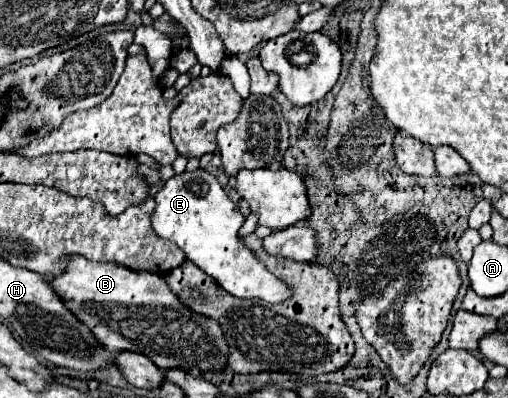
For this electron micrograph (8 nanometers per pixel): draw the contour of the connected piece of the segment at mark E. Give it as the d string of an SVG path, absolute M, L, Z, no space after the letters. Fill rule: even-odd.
M193 170L183 172L167 180L167 184L155 196L157 208L151 218L151 226L159 238L175 242L193 262L201 268L215 284L227 290L235 298L247 300L265 300L271 304L285 302L291 298L293 290L275 274L267 270L267 266L255 258L247 246L243 246L239 228L245 222L245 216L239 212L237 202L233 202L227 192L221 188L219 180L209 174L207 170Z

